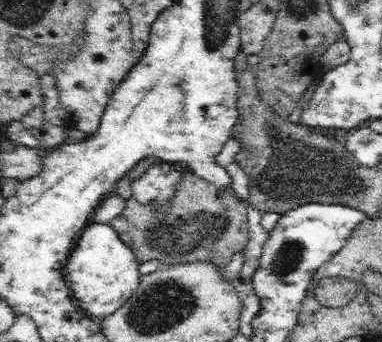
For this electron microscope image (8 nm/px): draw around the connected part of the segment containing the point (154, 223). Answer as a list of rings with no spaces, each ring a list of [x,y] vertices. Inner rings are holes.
[[[194,172],[182,174],[174,195],[170,197],[170,206],[166,210],[156,208],[155,203],[140,203],[133,197],[125,200],[124,211],[109,221],[109,225],[118,232],[120,240],[136,255],[138,262],[158,260],[161,265],[173,266],[192,262],[207,261],[224,269],[234,255],[242,252],[249,239],[247,202],[238,199],[236,192],[229,187],[216,187]]]

